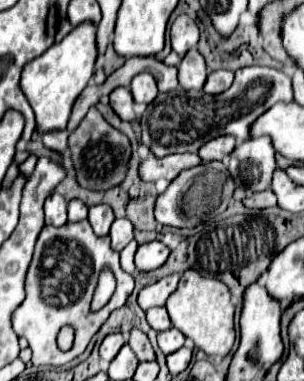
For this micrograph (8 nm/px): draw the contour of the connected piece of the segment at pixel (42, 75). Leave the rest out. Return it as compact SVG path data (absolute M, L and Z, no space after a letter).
M81 23L63 41L53 43L45 53L31 59L23 67L19 87L35 113L35 129L39 133L49 133L67 127L75 99L95 73L95 55L95 25Z

